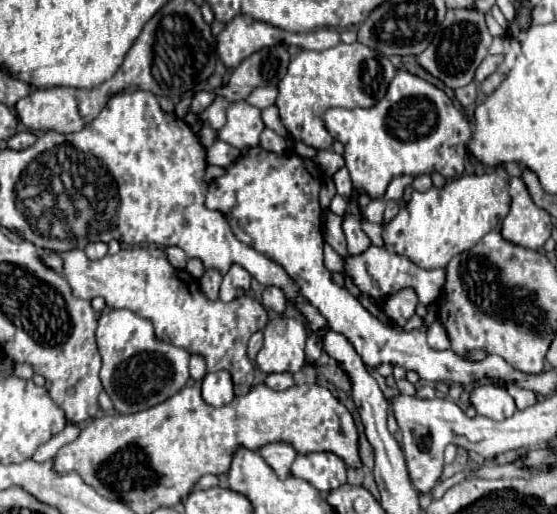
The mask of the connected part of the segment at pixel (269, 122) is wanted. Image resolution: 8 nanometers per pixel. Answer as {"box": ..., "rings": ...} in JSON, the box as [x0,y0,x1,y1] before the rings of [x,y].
{"box":[261,105,287,137],"rings":[[[275,105],[263,109],[263,111],[261,111],[261,115],[263,115],[263,123],[265,123],[269,129],[273,129],[275,133],[279,133],[281,137],[287,137],[287,129],[283,127],[283,123],[281,123],[277,111],[279,111],[279,109],[277,109]]]}

